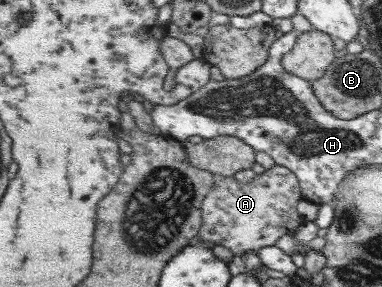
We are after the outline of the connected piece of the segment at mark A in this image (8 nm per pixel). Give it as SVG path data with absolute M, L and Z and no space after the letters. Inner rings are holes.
M275 165L251 182L242 184L234 176L215 175L215 184L203 204L204 223L198 241L223 246L235 256L255 253L276 246L282 236L296 234L306 219L298 212L300 200L305 199L297 174L289 168Z

